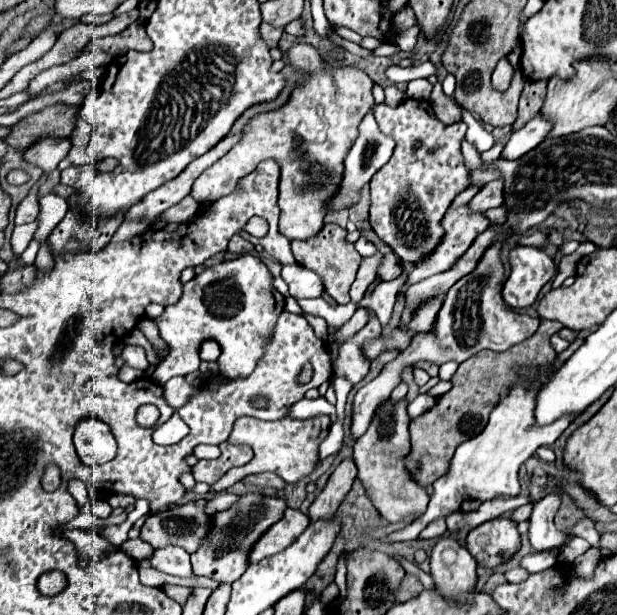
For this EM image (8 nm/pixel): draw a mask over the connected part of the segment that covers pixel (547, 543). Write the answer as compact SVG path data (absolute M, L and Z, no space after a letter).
M555 486L555 492L547 494L543 500L535 502L533 514L531 514L531 526L529 526L529 540L535 550L547 550L563 544L563 534L555 528L553 516L559 510L563 496L563 486Z

